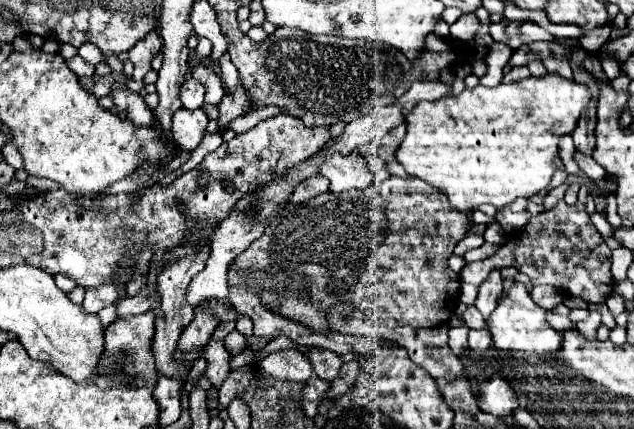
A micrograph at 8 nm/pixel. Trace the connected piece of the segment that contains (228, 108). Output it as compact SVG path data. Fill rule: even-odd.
M240 86L240 88L236 90L236 94L228 92L228 94L222 98L222 102L218 104L218 110L220 110L220 120L218 120L218 124L220 124L220 130L224 130L224 126L226 126L232 118L236 118L236 116L244 114L246 110L250 110L250 102L248 102L248 96L244 94L244 88Z

